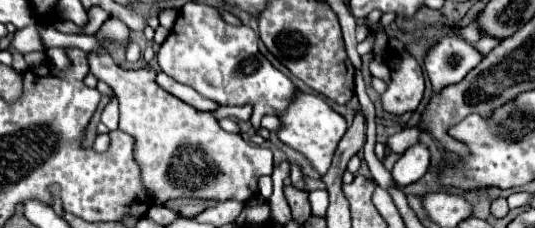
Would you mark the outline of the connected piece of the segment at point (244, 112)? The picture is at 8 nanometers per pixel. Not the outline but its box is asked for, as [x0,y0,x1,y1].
[212,105,252,121]

